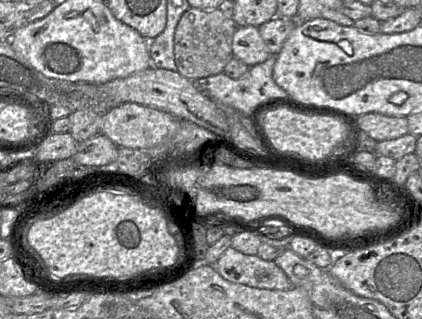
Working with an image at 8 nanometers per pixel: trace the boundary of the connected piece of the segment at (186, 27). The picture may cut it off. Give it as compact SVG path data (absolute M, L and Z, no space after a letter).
M187 9L181 16L174 34L177 72L192 81L222 73L226 64L234 57L232 40L237 27L233 19L225 16L220 9Z

